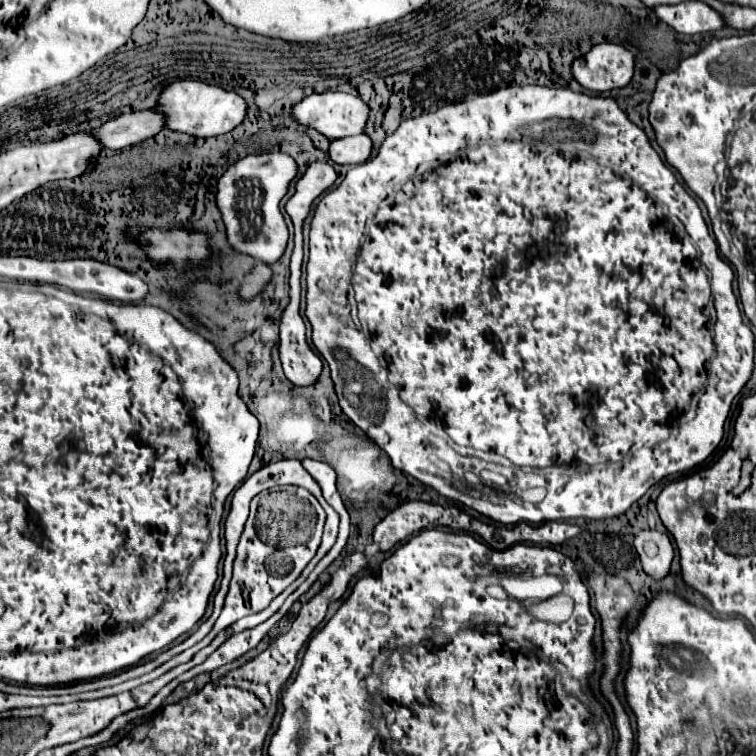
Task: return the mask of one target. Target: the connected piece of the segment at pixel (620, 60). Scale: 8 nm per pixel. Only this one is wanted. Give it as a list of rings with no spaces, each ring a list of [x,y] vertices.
[[[621,44],[593,46],[571,66],[575,80],[595,92],[609,92],[631,82],[635,72],[633,54]]]

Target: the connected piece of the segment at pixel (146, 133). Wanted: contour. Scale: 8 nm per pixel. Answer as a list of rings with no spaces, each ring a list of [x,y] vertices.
[[[139,110],[121,114],[95,130],[97,138],[107,150],[121,150],[133,144],[141,144],[147,138],[157,136],[165,130],[167,116],[161,110]]]

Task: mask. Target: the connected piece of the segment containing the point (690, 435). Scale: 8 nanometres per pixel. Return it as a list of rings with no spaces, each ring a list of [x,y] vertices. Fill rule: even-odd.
[[[535,84],[535,85],[525,85],[525,86],[519,86],[519,85],[512,85],[512,86],[507,86],[507,87],[506,87],[506,88],[499,88],[499,90],[497,90],[497,92],[489,92],[489,94],[485,94],[485,96],[473,96],[473,98],[465,98],[465,100],[460,100],[460,101],[457,101],[457,102],[451,102],[451,104],[445,104],[445,106],[441,106],[441,108],[437,108],[437,110],[433,110],[433,112],[427,112],[427,114],[421,114],[421,116],[417,116],[417,118],[409,118],[409,120],[405,120],[405,122],[403,122],[403,124],[401,124],[401,126],[399,126],[399,128],[397,128],[397,130],[395,130],[395,132],[393,132],[393,134],[391,134],[391,136],[387,136],[387,138],[385,138],[385,140],[383,140],[383,144],[381,144],[381,148],[379,148],[379,152],[377,152],[377,156],[373,156],[373,158],[371,158],[371,160],[367,160],[367,162],[363,162],[363,164],[361,164],[361,166],[353,166],[353,168],[351,168],[351,170],[349,170],[349,172],[347,172],[347,176],[345,176],[345,180],[343,180],[343,182],[341,182],[341,184],[339,184],[339,186],[337,186],[337,188],[335,188],[335,190],[331,190],[331,192],[329,192],[329,194],[325,194],[325,196],[323,196],[323,198],[321,198],[321,200],[319,200],[319,204],[317,204],[317,208],[315,208],[315,214],[313,214],[313,220],[311,220],[311,232],[309,232],[309,248],[311,248],[311,250],[309,250],[309,262],[307,262],[307,310],[305,310],[305,314],[307,314],[307,318],[309,318],[309,322],[311,322],[311,326],[313,326],[313,344],[315,344],[315,348],[317,348],[317,350],[319,350],[319,352],[321,352],[321,356],[323,356],[323,358],[325,358],[325,360],[327,360],[327,362],[329,362],[329,366],[331,366],[331,378],[333,378],[333,382],[335,382],[335,392],[337,392],[337,398],[339,398],[339,404],[341,404],[341,408],[343,408],[343,412],[345,412],[345,414],[347,414],[347,416],[349,416],[349,418],[351,418],[351,422],[353,422],[353,424],[357,424],[357,426],[359,426],[359,428],[361,428],[361,430],[365,430],[365,432],[367,432],[367,434],[369,434],[369,438],[371,438],[371,440],[375,440],[375,444],[377,444],[377,446],[379,446],[379,448],[381,448],[381,450],[385,450],[385,452],[387,452],[387,456],[389,456],[389,458],[391,458],[391,464],[393,464],[393,466],[395,466],[395,468],[397,468],[397,470],[403,470],[403,472],[407,472],[407,474],[411,474],[411,476],[413,476],[413,478],[417,478],[417,480],[419,480],[419,482],[423,482],[423,484],[425,484],[425,486],[431,486],[431,488],[435,488],[435,490],[437,490],[437,492],[439,492],[439,494],[441,494],[441,496],[445,496],[445,498],[449,498],[449,500],[455,500],[455,502],[461,502],[461,504],[465,504],[465,506],[469,506],[469,508],[473,508],[473,510],[477,510],[477,512],[481,512],[481,514],[485,514],[485,516],[487,516],[487,518],[491,518],[491,520],[495,520],[495,522],[501,522],[501,524],[517,524],[517,522],[529,522],[529,524],[541,524],[541,522],[553,522],[553,520],[569,520],[569,518],[591,518],[591,520],[599,520],[599,518],[611,518],[611,516],[617,516],[617,514],[623,514],[623,512],[627,512],[627,510],[629,510],[629,508],[631,508],[631,504],[633,504],[633,502],[637,502],[637,500],[639,500],[639,498],[641,498],[641,496],[643,496],[643,494],[645,494],[645,492],[647,492],[647,490],[649,490],[649,488],[651,488],[651,486],[653,486],[653,484],[657,484],[657,482],[659,482],[659,480],[662,480],[662,479],[663,479],[663,478],[665,478],[665,477],[669,477],[669,476],[673,476],[673,475],[676,475],[676,474],[679,474],[679,473],[684,473],[684,472],[688,472],[688,471],[690,471],[690,470],[692,470],[692,469],[693,469],[693,466],[697,466],[697,464],[701,464],[701,462],[703,462],[703,460],[705,460],[705,458],[707,458],[707,456],[709,456],[709,454],[711,454],[711,452],[713,452],[713,450],[715,450],[715,448],[717,448],[717,446],[719,446],[719,442],[721,442],[721,438],[723,438],[723,432],[725,432],[725,428],[723,428],[723,426],[725,426],[725,420],[727,420],[727,416],[729,416],[729,410],[731,410],[731,402],[733,402],[733,398],[735,398],[735,396],[737,396],[737,394],[739,394],[739,392],[741,392],[741,388],[743,388],[743,386],[745,386],[745,384],[747,384],[747,380],[749,380],[749,378],[751,378],[751,370],[753,370],[753,332],[751,332],[751,328],[749,328],[749,326],[745,326],[745,324],[743,324],[743,320],[741,320],[741,312],[739,312],[739,306],[737,306],[737,298],[735,298],[735,294],[733,294],[733,268],[731,268],[731,264],[729,264],[729,262],[725,262],[725,260],[723,260],[723,258],[721,258],[721,254],[719,254],[719,250],[717,250],[717,244],[715,244],[715,240],[713,240],[713,238],[711,238],[711,236],[709,236],[709,228],[707,228],[707,224],[705,224],[705,220],[703,220],[703,216],[701,216],[701,210],[699,210],[699,206],[697,206],[697,202],[695,202],[695,200],[693,200],[693,198],[691,198],[691,196],[689,196],[689,194],[687,194],[687,190],[685,190],[685,188],[683,188],[683,186],[681,186],[681,184],[679,184],[679,180],[677,180],[677,178],[675,178],[675,174],[673,174],[673,172],[671,172],[671,170],[669,170],[669,168],[667,168],[667,166],[665,166],[665,162],[663,162],[663,160],[661,160],[661,156],[659,156],[659,154],[657,154],[657,150],[655,150],[655,148],[653,148],[653,146],[651,146],[651,142],[649,142],[649,138],[647,138],[647,134],[645,134],[645,132],[643,132],[643,130],[641,130],[641,128],[639,128],[639,126],[637,126],[637,124],[633,124],[633,122],[631,122],[631,120],[629,120],[629,116],[627,116],[627,114],[625,114],[625,112],[623,112],[623,110],[621,110],[621,108],[619,108],[619,106],[618,106],[618,104],[617,104],[617,102],[616,102],[616,101],[615,101],[615,100],[614,100],[614,99],[613,99],[613,98],[611,98],[611,96],[607,96],[607,98],[603,98],[603,96],[589,96],[589,94],[581,94],[581,92],[571,92],[571,90],[569,90],[569,88],[568,88],[568,87],[547,87],[547,86],[541,86],[541,85],[538,85],[538,84]],[[709,294],[713,294],[713,306],[715,306],[715,312],[717,312],[717,322],[715,322],[715,326],[713,326],[713,336],[709,336],[709,310],[707,310],[707,302],[709,302]],[[713,344],[715,344],[715,360],[714,360],[714,361],[713,361],[713,363],[712,363],[712,364],[714,364],[714,367],[713,367],[713,366],[711,366],[711,376],[709,376],[709,364],[711,364],[711,358],[713,358]],[[703,388],[705,388],[705,392],[703,392],[703,394],[705,394],[705,396],[709,396],[709,392],[711,392],[711,388],[715,388],[715,394],[711,394],[711,398],[713,398],[713,400],[707,400],[707,402],[699,402],[699,406],[697,406],[697,407],[696,407],[696,406],[695,406],[695,405],[696,405],[696,403],[698,403],[698,401],[699,401],[699,397],[700,397],[700,396],[695,396],[695,394],[697,394],[697,392],[701,392],[701,390],[703,390]],[[407,406],[409,406],[409,408],[413,408],[413,410],[409,410],[409,412],[405,412],[405,408],[407,408]],[[458,464],[461,464],[461,465],[463,465],[463,466],[466,466],[466,465],[467,465],[467,466],[470,466],[470,470],[471,470],[471,471],[473,471],[473,472],[474,472],[474,473],[475,473],[475,474],[476,474],[476,475],[479,475],[479,474],[480,474],[480,472],[481,472],[481,471],[482,471],[482,470],[484,470],[484,469],[487,469],[487,470],[491,470],[491,471],[494,471],[494,472],[495,472],[495,473],[499,473],[499,474],[500,474],[500,475],[503,475],[503,476],[504,476],[504,477],[505,477],[505,478],[506,478],[506,479],[507,479],[507,480],[508,480],[508,481],[509,481],[509,482],[512,482],[512,481],[514,481],[514,480],[515,480],[515,481],[519,481],[519,483],[521,483],[521,485],[522,485],[522,484],[525,484],[525,485],[524,485],[524,486],[525,486],[525,487],[528,487],[528,485],[529,485],[529,483],[528,483],[528,481],[529,481],[529,475],[528,475],[528,474],[525,474],[525,466],[529,466],[529,468],[535,468],[535,470],[533,470],[533,472],[535,472],[535,474],[537,474],[537,476],[535,476],[535,477],[534,477],[534,478],[535,478],[535,480],[537,480],[537,482],[535,482],[535,481],[534,481],[534,482],[530,482],[530,483],[531,483],[531,484],[537,484],[537,486],[543,486],[543,488],[545,488],[545,490],[547,490],[547,492],[545,492],[545,498],[543,498],[543,500],[541,500],[541,502],[529,502],[529,500],[525,500],[525,498],[523,498],[523,496],[521,496],[521,488],[479,488],[479,480],[473,480],[473,482],[471,482],[471,480],[467,480],[467,468],[457,468],[457,465],[458,465]]]

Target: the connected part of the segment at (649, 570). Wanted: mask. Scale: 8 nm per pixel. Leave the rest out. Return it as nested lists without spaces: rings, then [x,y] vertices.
[[[643,530],[635,538],[635,548],[649,578],[653,578],[655,582],[667,578],[673,560],[673,544],[669,534],[661,534],[657,530]]]

